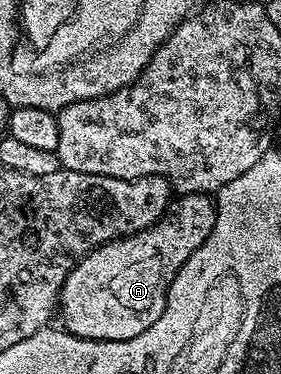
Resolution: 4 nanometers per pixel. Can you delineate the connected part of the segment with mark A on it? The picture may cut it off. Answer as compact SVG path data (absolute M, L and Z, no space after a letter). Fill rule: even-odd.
M180 195L153 227L111 239L76 264L60 287L58 319L72 335L122 341L146 333L162 317L168 284L177 267L210 237L216 204L207 195Z

